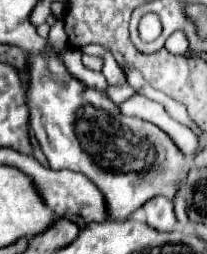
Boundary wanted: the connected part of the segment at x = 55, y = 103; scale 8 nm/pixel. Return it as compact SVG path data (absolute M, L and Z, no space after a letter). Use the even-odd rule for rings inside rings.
M55 20L51 26L49 42L57 50L57 56L49 60L29 56L31 88L27 90L31 102L29 126L49 166L53 170L67 168L85 174L101 190L109 220L127 220L155 196L175 200L189 170L177 144L155 124L123 116L103 92L85 90L81 82L69 76L61 60L61 54L67 50L63 20Z

